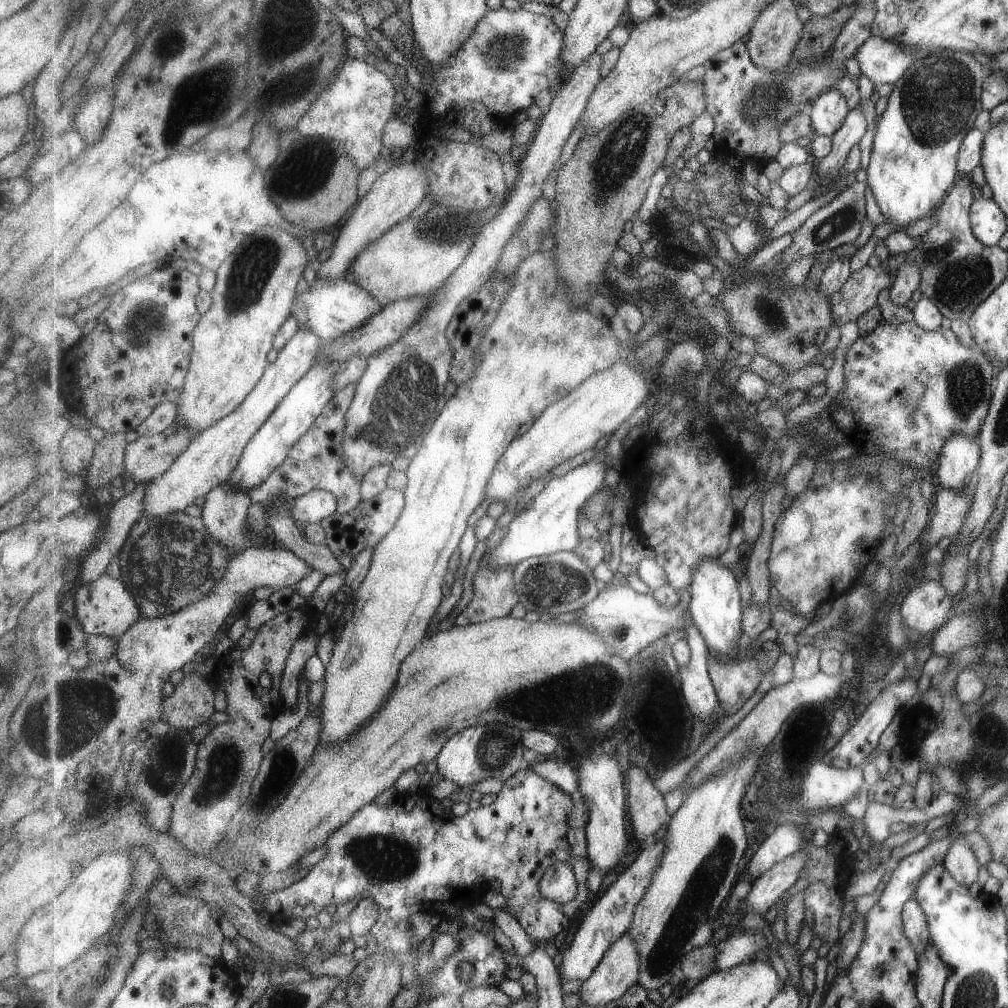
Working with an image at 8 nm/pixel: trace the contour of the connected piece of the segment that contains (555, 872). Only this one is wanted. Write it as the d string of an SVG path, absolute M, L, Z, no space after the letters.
M560 861L549 867L540 882L540 891L545 898L568 904L579 895L578 878L574 866Z

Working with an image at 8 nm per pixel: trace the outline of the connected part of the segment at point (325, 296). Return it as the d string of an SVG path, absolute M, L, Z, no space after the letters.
M315 279L301 301L298 304L294 303L293 315L300 320L300 328L307 325L325 340L331 340L354 333L383 309L384 306L357 282L343 280L335 283Z

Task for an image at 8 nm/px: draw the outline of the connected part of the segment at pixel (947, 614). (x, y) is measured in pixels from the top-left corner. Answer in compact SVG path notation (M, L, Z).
M926 579L903 597L899 607L903 624L921 635L937 630L955 613L950 611L950 598L939 581Z

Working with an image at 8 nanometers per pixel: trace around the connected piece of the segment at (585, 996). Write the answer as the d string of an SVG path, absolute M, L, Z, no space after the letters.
M627 931L607 951L607 954L605 954L601 964L595 969L595 972L582 983L582 989L579 993L581 1002L595 1006L604 1005L621 998L632 986L639 984L641 963L638 942Z

